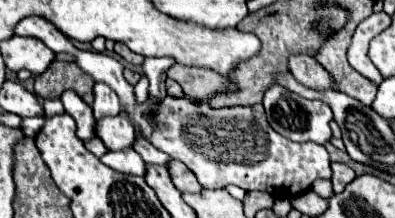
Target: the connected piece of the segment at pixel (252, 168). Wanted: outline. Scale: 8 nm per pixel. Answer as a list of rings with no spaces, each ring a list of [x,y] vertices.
[[[24,18],[18,26],[16,26],[16,34],[20,36],[34,36],[38,40],[42,40],[50,50],[54,52],[68,52],[68,54],[74,54],[76,56],[76,64],[88,72],[96,82],[106,82],[120,98],[122,102],[122,108],[128,112],[128,118],[134,120],[140,128],[142,128],[142,136],[146,140],[150,140],[158,150],[166,152],[170,158],[174,160],[180,160],[182,164],[186,164],[196,176],[198,176],[198,182],[202,184],[202,188],[226,188],[228,184],[236,184],[244,190],[264,190],[268,194],[272,194],[274,198],[294,198],[306,190],[310,190],[312,182],[316,178],[326,178],[330,180],[332,176],[332,170],[330,170],[330,158],[328,158],[328,152],[324,146],[316,144],[316,142],[304,142],[304,144],[298,144],[298,142],[292,142],[284,136],[280,136],[276,130],[270,128],[270,124],[266,122],[266,114],[264,114],[264,108],[262,104],[256,104],[256,106],[236,106],[236,108],[210,108],[206,102],[192,102],[188,98],[174,98],[174,96],[166,96],[158,110],[156,110],[156,126],[148,124],[144,112],[148,110],[148,102],[144,104],[136,104],[136,98],[134,98],[134,86],[128,84],[122,76],[122,64],[118,60],[114,60],[110,54],[100,54],[100,52],[84,52],[84,50],[78,50],[74,48],[72,40],[66,38],[54,24],[50,24],[48,20],[44,18]]]

